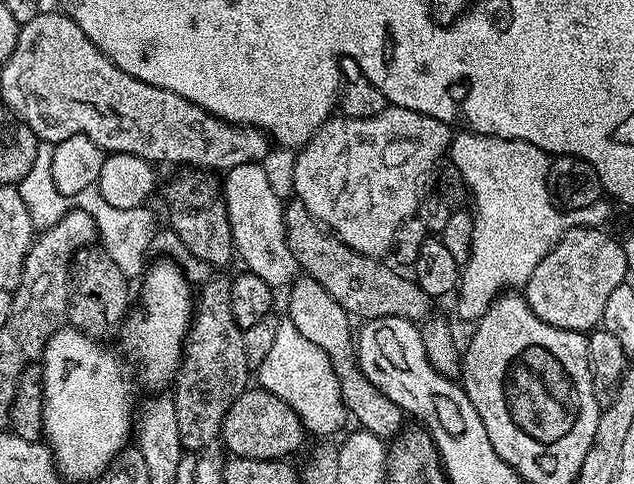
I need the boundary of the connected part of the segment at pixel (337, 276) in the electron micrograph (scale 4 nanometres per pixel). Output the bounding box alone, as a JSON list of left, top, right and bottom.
[285,198,431,322]

